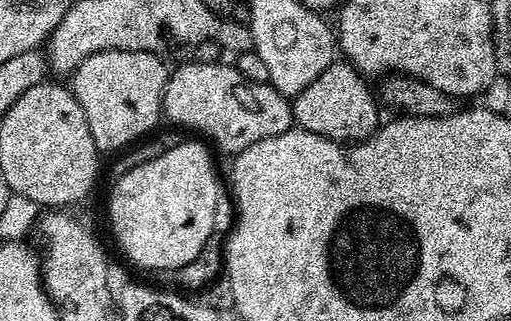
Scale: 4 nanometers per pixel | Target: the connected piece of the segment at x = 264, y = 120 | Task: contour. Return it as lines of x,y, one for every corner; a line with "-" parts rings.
190,62
172,71
163,91
162,115
180,129
192,128
200,132
212,145
224,148
230,154
245,151
253,142
285,134
293,127
291,100
270,84
249,82
230,63
200,64

